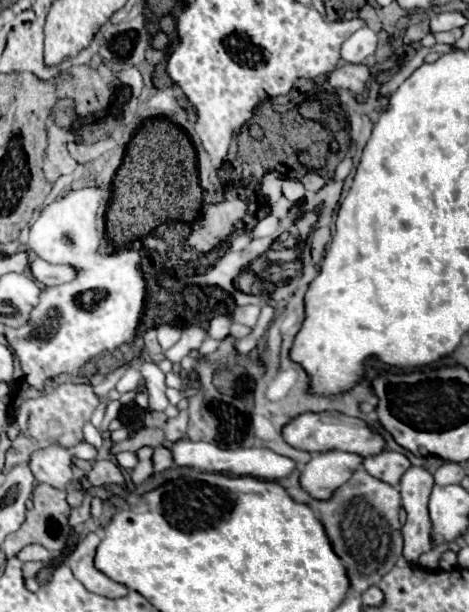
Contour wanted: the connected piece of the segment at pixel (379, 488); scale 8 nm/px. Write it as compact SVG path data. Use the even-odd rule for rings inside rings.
M359 468L351 480L337 490L333 502L315 502L309 506L321 520L335 554L343 560L351 590L365 592L369 586L379 584L381 576L385 576L385 572L399 562L403 540L399 524L401 496L397 488Z

